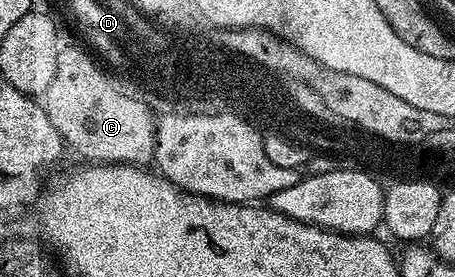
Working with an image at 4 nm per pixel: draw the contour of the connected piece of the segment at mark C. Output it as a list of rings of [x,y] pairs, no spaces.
[[[63,46],[59,50],[56,77],[52,77],[52,85],[48,85],[44,106],[48,121],[52,121],[56,133],[60,133],[63,144],[91,164],[146,165],[154,158],[155,116],[146,116],[142,106],[122,98],[115,90],[111,72],[85,46]]]

